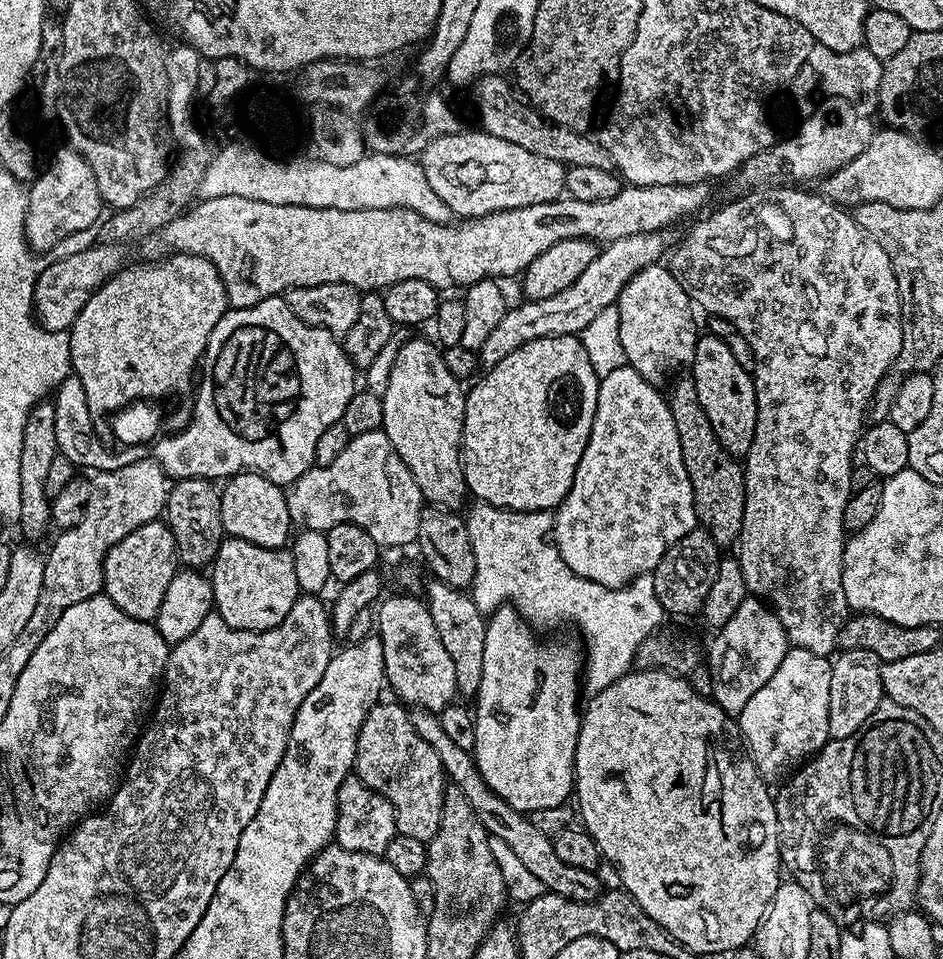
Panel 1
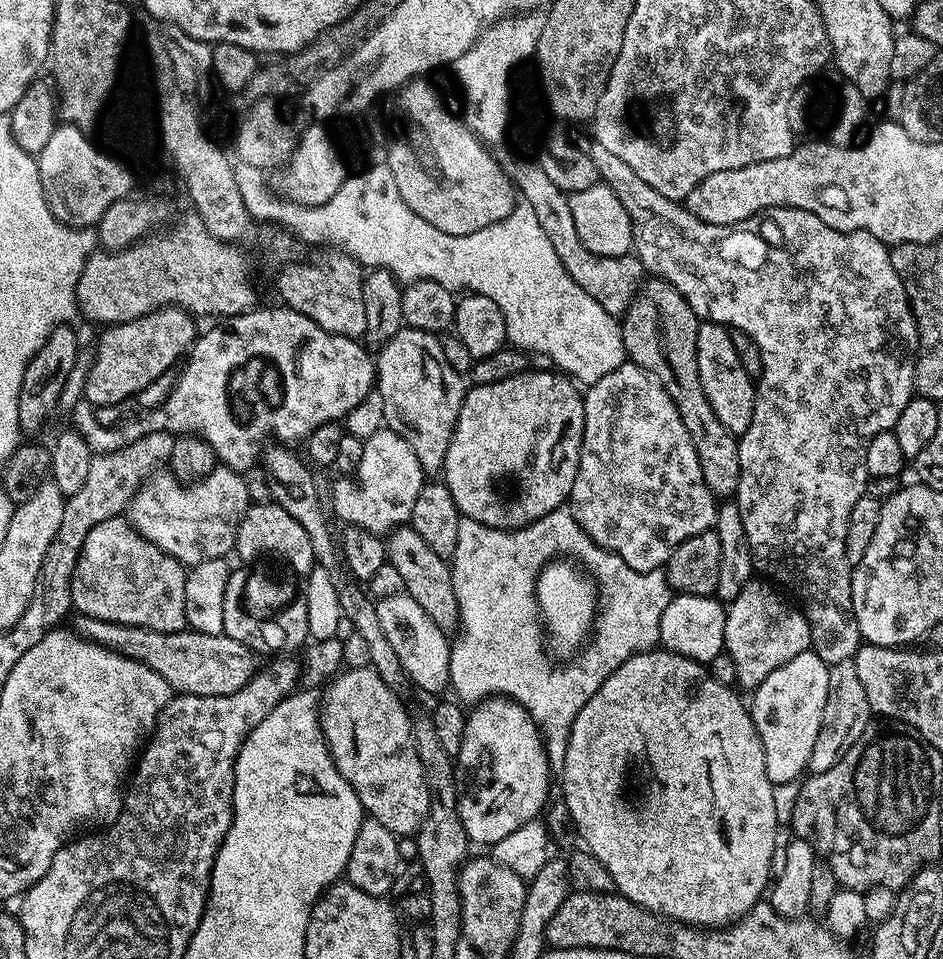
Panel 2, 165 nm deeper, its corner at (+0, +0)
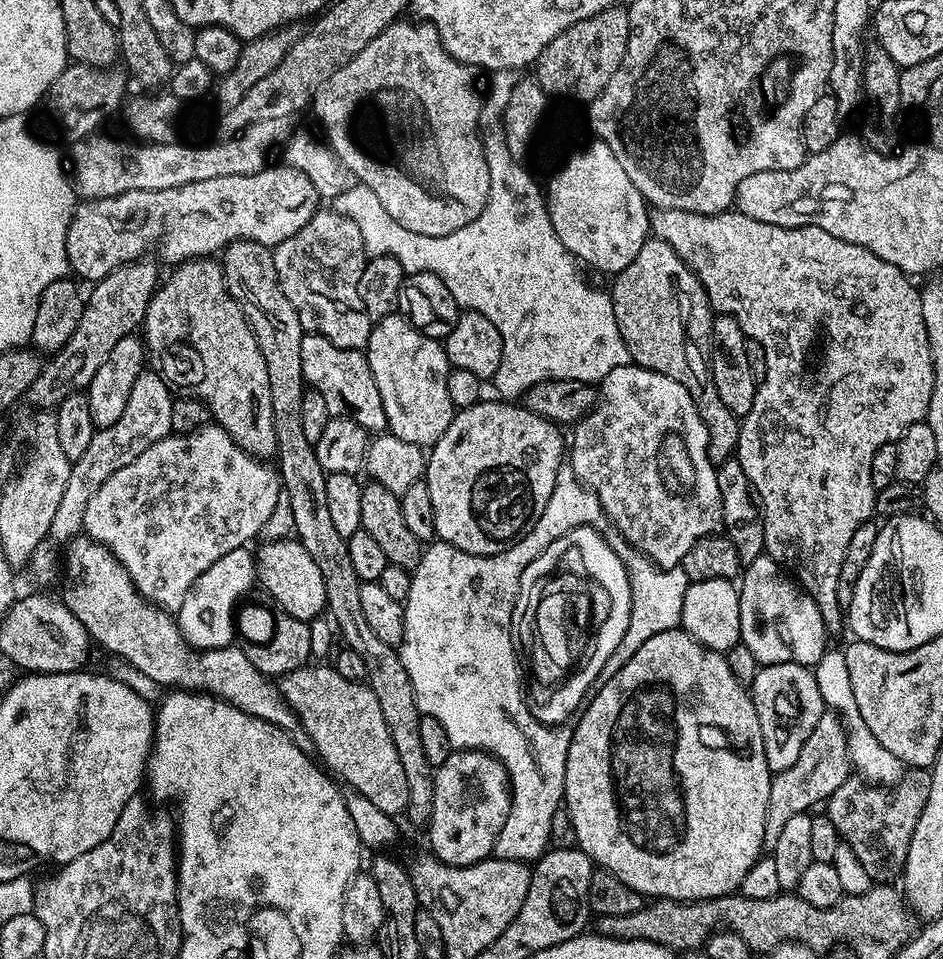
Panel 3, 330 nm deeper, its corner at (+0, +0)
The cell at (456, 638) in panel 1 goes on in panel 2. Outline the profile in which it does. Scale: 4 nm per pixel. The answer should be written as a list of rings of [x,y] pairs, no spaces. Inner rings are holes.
[[[411,526],[395,528],[387,533],[386,547],[388,549],[387,563],[392,564],[402,573],[404,591],[446,634],[457,631],[458,617],[456,615],[456,599],[454,598],[454,582],[452,581],[452,569],[449,561],[442,559],[430,546],[422,539],[422,534],[414,530]]]

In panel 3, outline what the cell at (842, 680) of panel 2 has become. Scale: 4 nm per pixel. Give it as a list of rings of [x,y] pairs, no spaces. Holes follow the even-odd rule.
[[[826,710],[818,718],[818,726],[810,730],[810,738],[806,738],[798,762],[794,762],[790,770],[782,770],[772,777],[770,802],[766,806],[765,849],[778,846],[778,838],[789,818],[794,818],[794,814],[811,813],[815,804],[823,805],[849,778],[848,735],[844,733],[844,721],[835,712]]]

